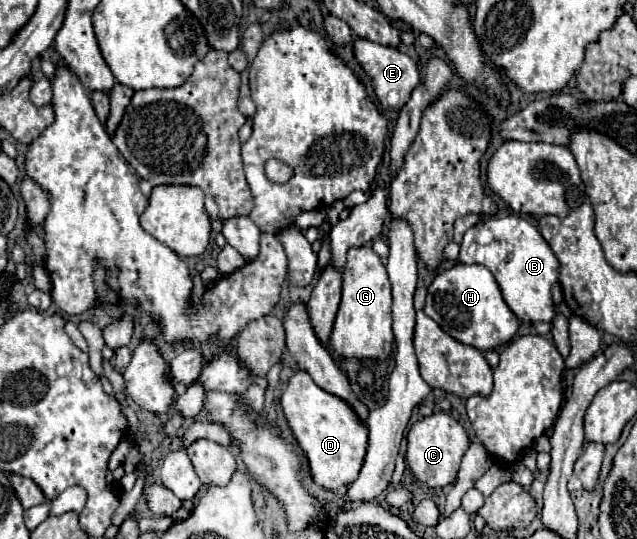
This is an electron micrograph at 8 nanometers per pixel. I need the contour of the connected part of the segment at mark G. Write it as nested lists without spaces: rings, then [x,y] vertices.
[[[370,246],[348,250],[346,266],[342,270],[342,302],[336,314],[330,346],[338,356],[354,356],[360,360],[384,360],[392,352],[392,296],[390,280],[380,256]]]

